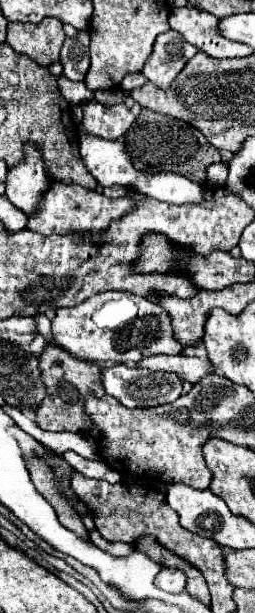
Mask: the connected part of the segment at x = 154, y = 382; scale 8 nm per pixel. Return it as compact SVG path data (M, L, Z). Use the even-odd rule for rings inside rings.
M126 364L102 366L100 374L102 374L102 386L106 394L116 398L126 408L150 408L150 406L170 404L176 398L180 398L180 392L182 392L182 382L180 378L176 378L176 374L150 372L144 368L128 368Z

